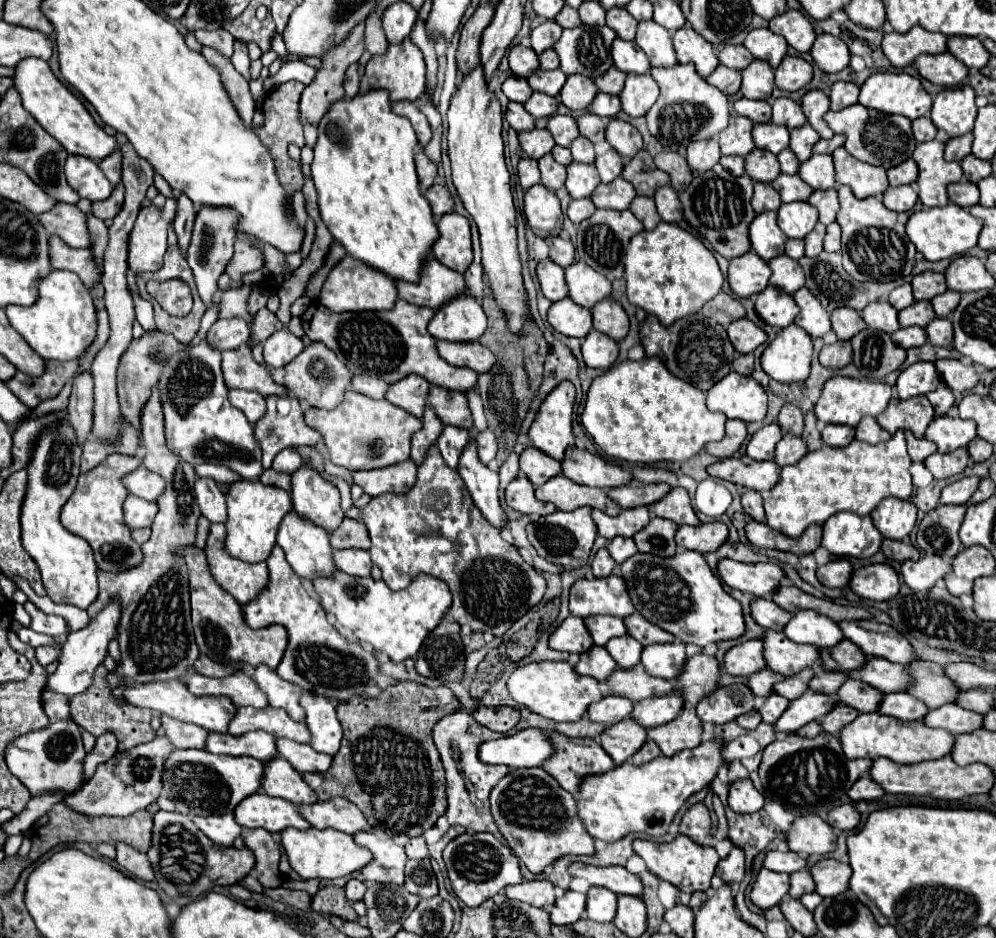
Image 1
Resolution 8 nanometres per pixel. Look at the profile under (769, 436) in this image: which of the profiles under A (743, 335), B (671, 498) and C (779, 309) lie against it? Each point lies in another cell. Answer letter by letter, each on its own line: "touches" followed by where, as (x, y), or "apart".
A: apart
B: apart
C: apart

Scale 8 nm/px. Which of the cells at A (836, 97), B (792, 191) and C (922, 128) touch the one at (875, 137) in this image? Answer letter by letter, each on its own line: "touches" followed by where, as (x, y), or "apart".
A: touches (844, 108)
B: apart
C: touches (912, 132)

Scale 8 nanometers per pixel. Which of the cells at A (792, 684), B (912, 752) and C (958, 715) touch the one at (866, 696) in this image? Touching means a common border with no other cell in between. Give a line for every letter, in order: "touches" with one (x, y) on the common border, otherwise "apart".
A: apart
B: touches (867, 712)
C: apart

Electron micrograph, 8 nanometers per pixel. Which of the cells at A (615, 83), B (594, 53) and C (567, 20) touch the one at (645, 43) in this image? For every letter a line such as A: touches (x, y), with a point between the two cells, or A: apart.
A: apart
B: apart
C: apart

